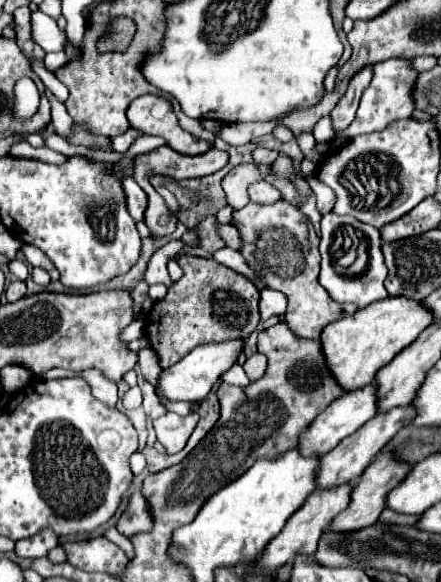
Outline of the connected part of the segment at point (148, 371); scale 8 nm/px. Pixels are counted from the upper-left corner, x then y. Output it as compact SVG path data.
M146 348L146 350L140 350L138 352L138 364L142 368L142 374L152 384L154 384L154 362L158 362L158 356L154 354L152 348Z

